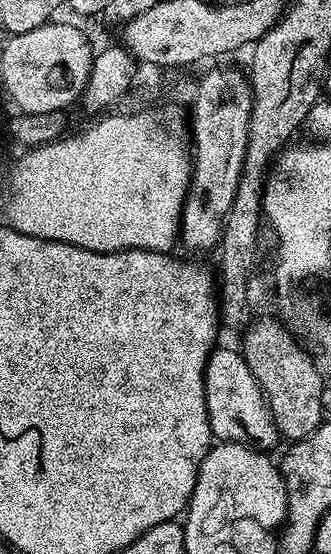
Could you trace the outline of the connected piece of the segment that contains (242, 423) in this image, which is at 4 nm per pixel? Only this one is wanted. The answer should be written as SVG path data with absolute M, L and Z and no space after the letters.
M222 346L212 350L203 378L206 389L206 411L212 436L220 442L237 442L260 451L269 451L280 440L279 429L260 384L254 379L242 354Z

